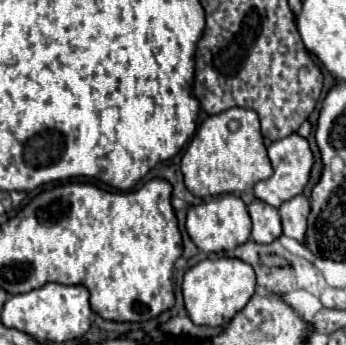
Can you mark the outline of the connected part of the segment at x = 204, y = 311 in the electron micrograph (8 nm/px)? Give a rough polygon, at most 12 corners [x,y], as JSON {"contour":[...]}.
{"contour":[[205,258],[183,276],[197,326],[227,324],[255,292],[237,258]]}

